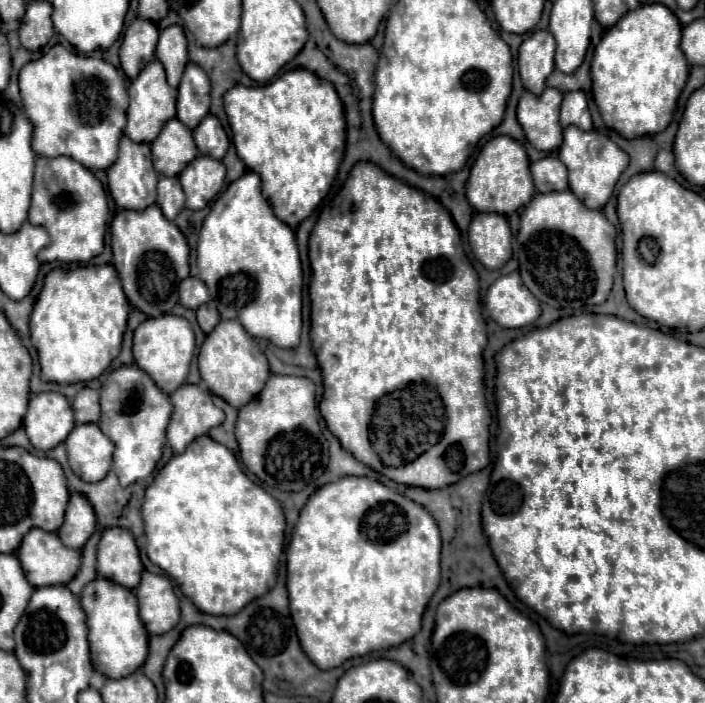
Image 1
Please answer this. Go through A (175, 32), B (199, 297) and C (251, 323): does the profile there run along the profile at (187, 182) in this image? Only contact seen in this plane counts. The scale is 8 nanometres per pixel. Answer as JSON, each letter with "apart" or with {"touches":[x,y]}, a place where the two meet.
{"A":"apart","B":"apart","C":{"touches":[217,196]}}

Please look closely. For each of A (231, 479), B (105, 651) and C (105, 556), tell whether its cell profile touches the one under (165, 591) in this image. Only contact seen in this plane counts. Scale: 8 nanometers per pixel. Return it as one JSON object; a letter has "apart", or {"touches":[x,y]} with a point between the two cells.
{"A":{"touches":[170,579]},"B":{"touches":[138,613]},"C":{"touches":[139,580]}}

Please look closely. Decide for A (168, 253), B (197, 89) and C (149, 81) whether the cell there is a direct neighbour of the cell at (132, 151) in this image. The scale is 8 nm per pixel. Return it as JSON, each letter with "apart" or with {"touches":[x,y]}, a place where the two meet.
{"A":{"touches":[136,209]},"B":"apart","C":{"touches":[134,141]}}

